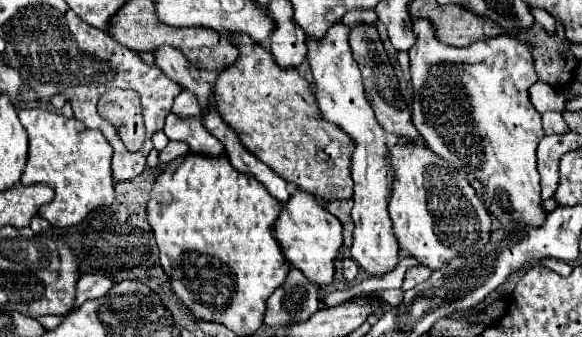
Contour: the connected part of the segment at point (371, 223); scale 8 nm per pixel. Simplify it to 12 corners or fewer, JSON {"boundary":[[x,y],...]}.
{"boundary":[[349,27],[307,38],[323,118],[355,144],[351,256],[393,270],[387,134],[349,48]]}

